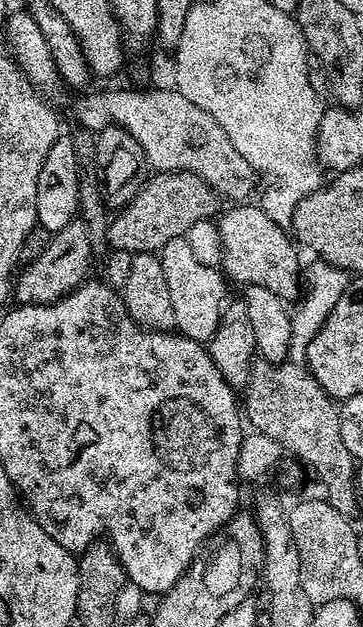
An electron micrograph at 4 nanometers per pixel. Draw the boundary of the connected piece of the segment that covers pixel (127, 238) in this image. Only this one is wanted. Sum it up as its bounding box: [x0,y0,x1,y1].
[106,171,219,252]

